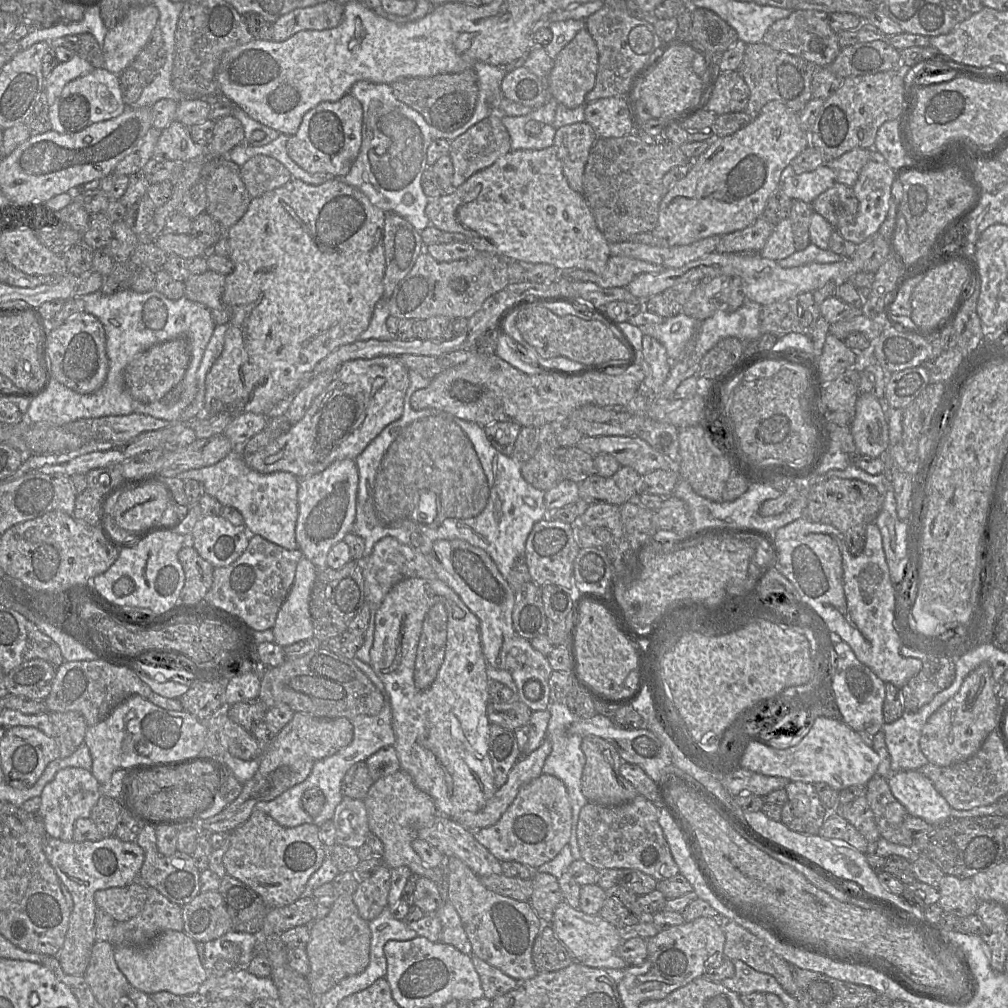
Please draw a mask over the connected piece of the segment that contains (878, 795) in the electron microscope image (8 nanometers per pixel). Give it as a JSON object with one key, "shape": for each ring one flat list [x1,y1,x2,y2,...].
{"shape":[[875,774,866,784,865,796,880,837,894,844,911,847,912,839,902,834,902,823,909,814,892,794,887,778]]}

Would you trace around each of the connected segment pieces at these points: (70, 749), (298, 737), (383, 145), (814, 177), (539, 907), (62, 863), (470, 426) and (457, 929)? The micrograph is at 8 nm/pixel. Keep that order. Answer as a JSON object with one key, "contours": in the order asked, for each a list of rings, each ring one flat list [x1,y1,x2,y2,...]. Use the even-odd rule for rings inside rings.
{"contours":[[[76,711,52,712,49,717,56,732,59,758,69,757,84,742,88,724]],[[294,712,288,724,281,728,262,750,257,772,244,784,239,795,216,815,208,818,200,816,178,824,178,832,184,828,196,828,210,832,230,833,249,818,258,802,271,801,287,789,303,782,309,776,316,761,331,756,349,745,353,734,353,725,347,717,325,718]],[[477,62,473,68,478,76,479,82,477,103,470,120,453,132,442,132,429,125,420,113,399,101,394,96,390,84,377,84,361,80,354,83,350,90,351,94,359,100,363,107,362,143,359,154,349,173,341,179,344,179,343,181,348,185,358,188,368,197,373,205,385,213,394,212,405,218,420,233,430,225,430,220,425,213,429,198,425,195,422,188,422,176,428,168,427,150,429,145,435,139,453,141,481,120,493,113,498,113,497,88,501,88,502,80,506,74,505,68,484,62],[406,194,411,194,414,198,411,205,405,205,403,203,403,197]],[[824,163,812,172,794,174,788,177,780,184,780,188,790,199,811,204,821,193,831,188,835,183,834,171]],[[534,872,531,880,533,892,529,903,541,921,550,924,556,907,563,901,558,879,548,873]],[[116,836,103,837,97,841,62,841,46,837,44,853,60,881,69,891,73,907,64,944,57,954,63,971,69,975,83,976,90,960,95,940,95,916,97,906,94,893,110,887,126,886,138,879,144,861,144,851,136,841,125,842]],[[409,370,409,379,410,383,404,398,402,416,398,420,388,424,383,431,369,443,365,450,355,458,359,482,356,517,352,532,364,539,364,557,371,554,377,541,387,536,397,539,399,542,408,545,426,556,430,553,434,542,437,540,461,539,486,551,497,565,501,574,506,578,516,561,521,558,524,559,526,541,533,526,547,517,547,509,544,503,545,492,535,488,524,479,521,473,521,464,518,461,512,456,506,456,500,453,492,446,486,436,485,427,462,420,452,414,434,408,414,410,410,405,411,395,415,391,427,387,431,380,411,370]],[[445,901,434,914,442,925,440,942,452,945,460,952,472,956,472,946,454,906]]]}

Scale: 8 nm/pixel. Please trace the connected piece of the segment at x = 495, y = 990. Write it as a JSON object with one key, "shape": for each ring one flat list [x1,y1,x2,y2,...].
{"shape":[[472,956,473,965,479,974,484,997,493,1000,515,989,518,981,506,975,482,959]]}

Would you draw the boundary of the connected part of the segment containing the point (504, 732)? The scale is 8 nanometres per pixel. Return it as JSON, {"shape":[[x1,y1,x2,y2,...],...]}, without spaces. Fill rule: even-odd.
{"shape":[[491,723,488,754,494,771,495,786,500,788,507,781,512,767,522,756,515,732,498,724]]}

